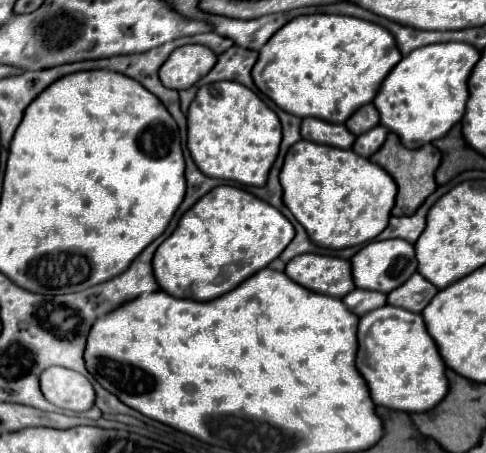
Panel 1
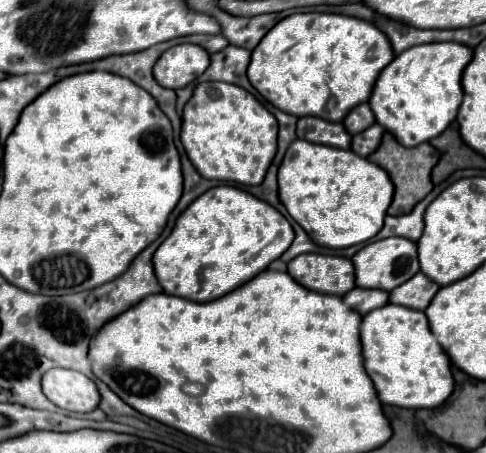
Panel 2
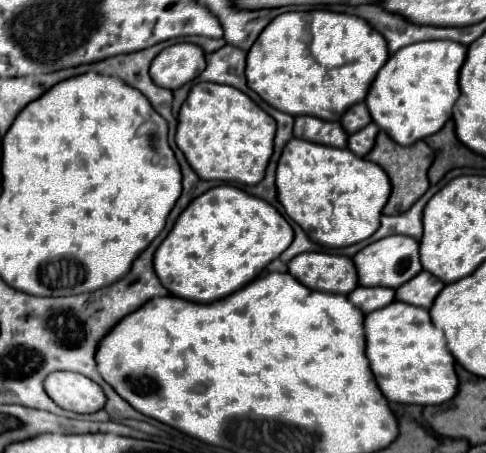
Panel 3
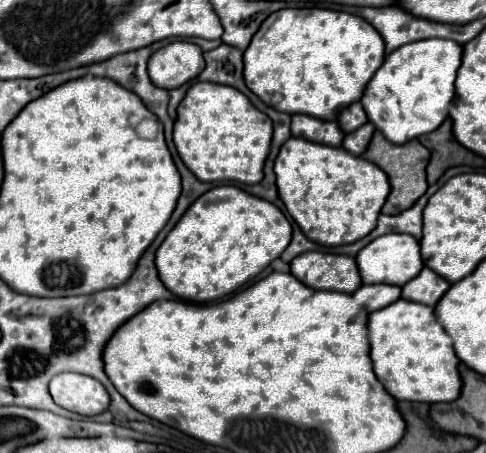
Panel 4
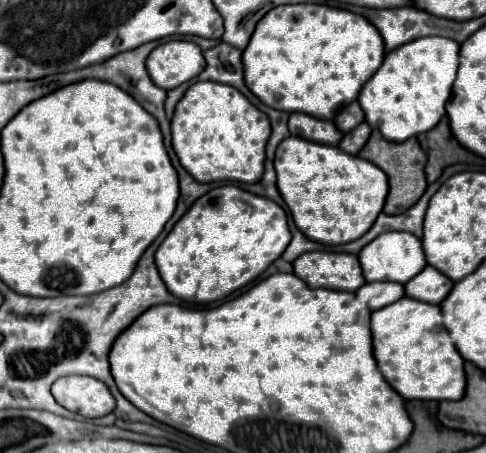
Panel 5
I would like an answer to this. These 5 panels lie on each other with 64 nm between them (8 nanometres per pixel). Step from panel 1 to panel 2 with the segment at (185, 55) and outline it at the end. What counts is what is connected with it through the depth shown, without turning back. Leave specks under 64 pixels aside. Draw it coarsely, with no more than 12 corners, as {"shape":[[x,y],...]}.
{"shape":[[196,44],[170,48],[154,68],[164,88],[184,88],[210,64]]}

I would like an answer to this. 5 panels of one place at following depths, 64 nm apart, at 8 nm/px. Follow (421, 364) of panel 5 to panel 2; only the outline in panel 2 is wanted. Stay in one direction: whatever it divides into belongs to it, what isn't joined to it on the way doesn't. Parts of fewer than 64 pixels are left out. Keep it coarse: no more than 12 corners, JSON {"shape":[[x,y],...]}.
{"shape":[[424,312],[362,318],[366,374],[382,404],[436,408],[450,360]]}

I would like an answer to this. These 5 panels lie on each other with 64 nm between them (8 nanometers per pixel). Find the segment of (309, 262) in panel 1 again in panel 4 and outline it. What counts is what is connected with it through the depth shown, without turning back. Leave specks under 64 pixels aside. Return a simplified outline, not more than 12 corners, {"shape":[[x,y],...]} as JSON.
{"shape":[[304,252],[290,272],[312,290],[352,294],[356,260]]}

